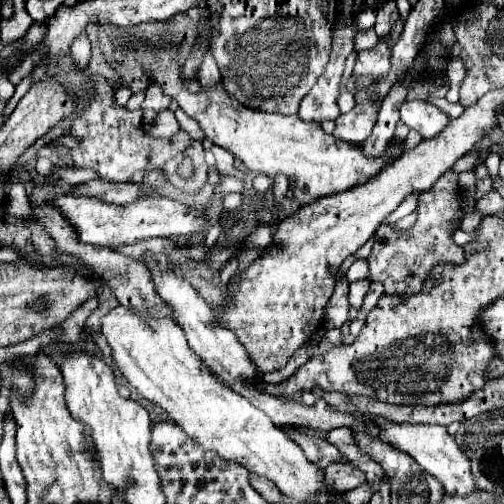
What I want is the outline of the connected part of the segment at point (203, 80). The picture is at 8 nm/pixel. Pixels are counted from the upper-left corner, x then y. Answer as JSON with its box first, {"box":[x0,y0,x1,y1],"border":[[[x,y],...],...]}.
{"box":[198,51,220,91],"border":[[[210,51],[206,53],[206,59],[202,61],[202,69],[198,71],[198,81],[206,91],[212,89],[214,85],[218,85],[218,81],[220,81],[220,71],[218,71],[218,65],[216,65],[214,57],[210,55]]]}

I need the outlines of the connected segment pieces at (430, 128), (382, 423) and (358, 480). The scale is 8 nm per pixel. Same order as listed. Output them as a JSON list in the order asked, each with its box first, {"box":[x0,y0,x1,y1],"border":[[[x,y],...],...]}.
[{"box":[400,101,452,139],"border":[[[404,101],[400,107],[400,119],[410,129],[416,129],[424,139],[430,139],[438,135],[438,131],[444,131],[452,117],[432,103]]]},{"box":[370,417,476,495],"border":[[[374,417],[370,419],[374,421],[382,431],[380,431],[380,437],[388,443],[392,443],[394,447],[402,449],[404,453],[412,455],[416,459],[416,463],[426,469],[430,475],[434,475],[444,491],[448,495],[470,495],[472,491],[476,491],[476,479],[470,471],[470,459],[460,451],[460,447],[456,445],[454,437],[446,431],[446,427],[440,427],[440,425],[410,425],[410,423],[394,423],[390,419],[380,419],[380,417]]]},{"box":[324,463,366,493],"border":[[[330,463],[324,469],[324,477],[326,477],[326,483],[336,487],[340,493],[356,489],[366,481],[366,477],[364,477],[364,473],[360,469],[344,465],[344,463]]]}]

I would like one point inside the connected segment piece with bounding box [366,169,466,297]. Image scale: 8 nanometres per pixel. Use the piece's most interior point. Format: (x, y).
(401, 260)

